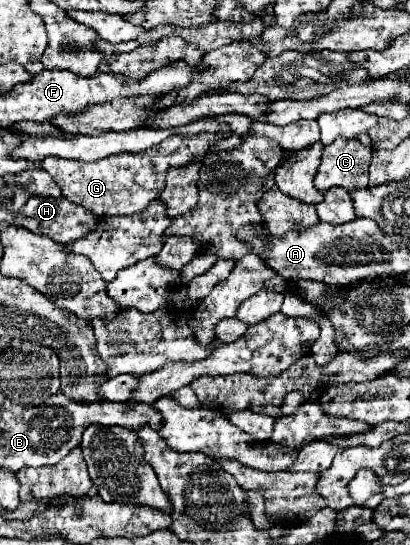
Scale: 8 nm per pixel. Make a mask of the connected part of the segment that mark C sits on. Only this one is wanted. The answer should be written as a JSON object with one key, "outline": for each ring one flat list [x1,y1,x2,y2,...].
{"outline":[[338,137,322,151,322,163,314,177,320,193,330,187,344,187,346,191,368,187,368,167,372,149,364,147,358,139]]}

